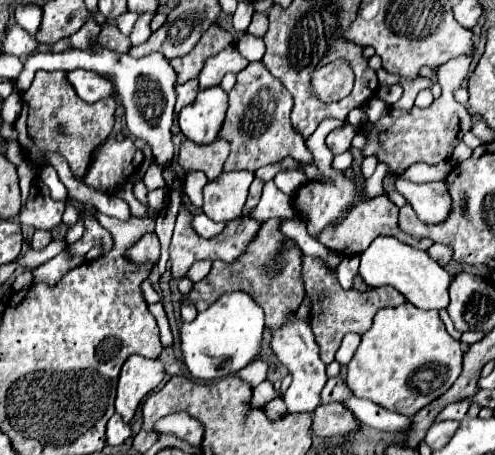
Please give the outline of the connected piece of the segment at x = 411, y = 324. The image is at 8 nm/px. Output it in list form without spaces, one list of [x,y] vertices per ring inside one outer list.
[[[405,302],[395,308],[383,308],[375,314],[375,324],[361,336],[361,344],[347,364],[347,386],[357,398],[373,400],[375,404],[405,416],[415,416],[423,406],[431,404],[453,386],[461,374],[461,358],[463,352],[459,340],[449,336],[439,314],[435,310],[419,310]]]

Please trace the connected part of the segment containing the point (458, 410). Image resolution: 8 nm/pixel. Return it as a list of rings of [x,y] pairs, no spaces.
[[[471,398],[469,400],[463,400],[463,402],[457,402],[457,404],[449,404],[439,418],[435,418],[435,422],[439,420],[461,420],[465,414],[467,414],[467,408],[471,404]]]

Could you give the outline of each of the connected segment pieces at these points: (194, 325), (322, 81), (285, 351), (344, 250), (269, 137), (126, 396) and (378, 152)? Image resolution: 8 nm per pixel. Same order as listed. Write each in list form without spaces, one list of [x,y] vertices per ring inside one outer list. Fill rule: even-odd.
[[[225,292],[205,312],[199,312],[191,324],[181,326],[183,362],[191,376],[197,380],[227,378],[247,364],[255,362],[261,354],[265,332],[265,312],[247,292]]]
[[[335,60],[313,72],[312,84],[322,102],[341,100],[353,88],[353,70],[349,68],[347,60]]]
[[[297,314],[287,316],[287,320],[283,322],[283,328],[279,328],[273,334],[271,346],[273,346],[273,352],[277,354],[277,358],[293,374],[293,382],[282,398],[287,406],[287,411],[289,413],[312,413],[320,405],[321,390],[327,382],[327,374],[325,374],[325,364],[319,358],[319,346],[315,344],[311,326],[307,324],[307,320],[299,320]]]
[[[387,194],[375,196],[375,198],[371,198],[371,200],[357,200],[357,202],[353,204],[353,208],[347,212],[347,216],[341,218],[341,220],[337,222],[337,226],[335,226],[335,224],[327,226],[327,228],[317,236],[317,240],[323,242],[325,246],[329,246],[331,250],[343,254],[343,256],[347,256],[347,254],[349,254],[349,256],[351,256],[351,254],[361,254],[363,250],[367,250],[367,246],[373,242],[373,238],[375,238],[375,236],[381,236],[381,234],[385,234],[385,236],[395,236],[397,240],[401,240],[401,242],[405,242],[405,244],[409,244],[409,246],[413,246],[413,248],[417,248],[417,250],[427,250],[427,248],[433,244],[433,240],[429,240],[429,238],[411,238],[409,234],[401,232],[401,230],[399,230],[399,224],[397,224],[397,212],[399,212],[399,208],[389,200]]]
[[[249,62],[245,70],[237,74],[237,84],[229,92],[229,110],[221,130],[221,138],[231,140],[231,154],[225,162],[225,170],[249,170],[255,172],[265,164],[273,164],[291,156],[309,164],[311,154],[303,146],[301,134],[293,128],[289,114],[293,108],[291,94],[279,80],[269,76],[265,64]]]
[[[129,356],[123,364],[119,384],[117,384],[117,398],[115,410],[121,414],[123,422],[129,422],[139,406],[139,402],[159,386],[165,376],[165,368],[159,360],[149,360],[143,356]]]
[[[459,56],[455,60],[449,60],[447,64],[439,66],[437,74],[441,80],[441,98],[437,98],[429,108],[417,108],[413,106],[411,110],[389,110],[373,128],[369,130],[369,142],[363,148],[363,154],[375,154],[379,162],[389,164],[389,170],[393,174],[403,172],[407,166],[415,162],[425,162],[425,164],[437,164],[441,160],[449,160],[455,144],[457,144],[457,134],[461,130],[461,116],[469,116],[467,110],[455,102],[453,94],[459,88],[461,80],[465,80],[469,72],[471,56]],[[373,132],[379,132],[379,140],[373,140]]]

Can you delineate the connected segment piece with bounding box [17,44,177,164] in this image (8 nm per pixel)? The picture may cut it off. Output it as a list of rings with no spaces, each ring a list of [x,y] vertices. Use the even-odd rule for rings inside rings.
[[[95,44],[87,50],[67,50],[67,52],[57,52],[57,54],[51,50],[37,50],[27,58],[21,76],[17,78],[17,90],[25,92],[30,87],[31,80],[37,70],[65,70],[65,72],[69,72],[75,68],[93,70],[97,74],[105,74],[105,76],[113,78],[113,82],[117,86],[117,96],[121,96],[121,104],[125,110],[125,122],[127,122],[129,132],[135,138],[141,138],[151,144],[153,156],[159,164],[171,162],[171,158],[173,158],[173,136],[171,136],[173,122],[165,122],[165,118],[173,120],[173,106],[177,100],[177,92],[175,92],[177,72],[171,68],[169,60],[163,54],[153,52],[143,58],[133,58],[131,54],[119,54],[119,52],[103,48],[99,44]]]

